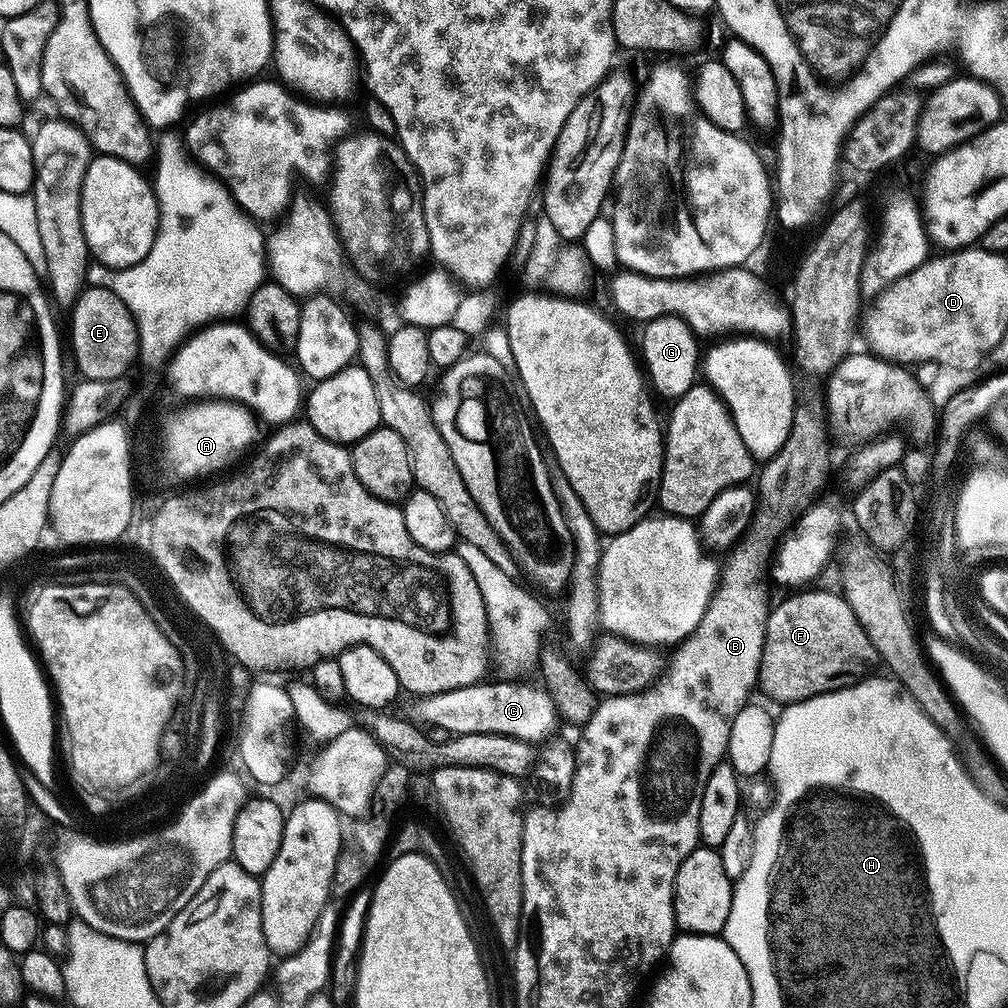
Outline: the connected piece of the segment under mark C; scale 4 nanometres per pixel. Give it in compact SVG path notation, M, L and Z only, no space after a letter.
M481 682L469 684L467 688L455 688L449 692L439 692L429 696L418 696L408 694L399 701L399 715L411 724L419 724L427 727L442 727L451 734L461 736L462 734L502 734L513 736L519 740L529 742L544 742L553 735L552 732L558 723L558 713L551 694L543 687L535 688L532 684L488 684Z

